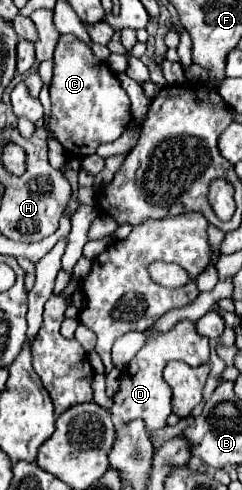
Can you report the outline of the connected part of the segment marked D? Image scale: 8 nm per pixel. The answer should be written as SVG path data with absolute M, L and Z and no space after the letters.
M188 319L176 323L168 333L152 335L148 343L130 361L126 373L122 373L120 391L114 395L112 415L120 417L126 423L134 419L142 419L148 431L166 427L166 417L172 413L172 407L170 407L172 391L162 379L162 369L170 361L184 361L190 367L198 367L202 363L208 363L208 353L210 353L210 339L206 339L204 335L198 335L194 323Z

